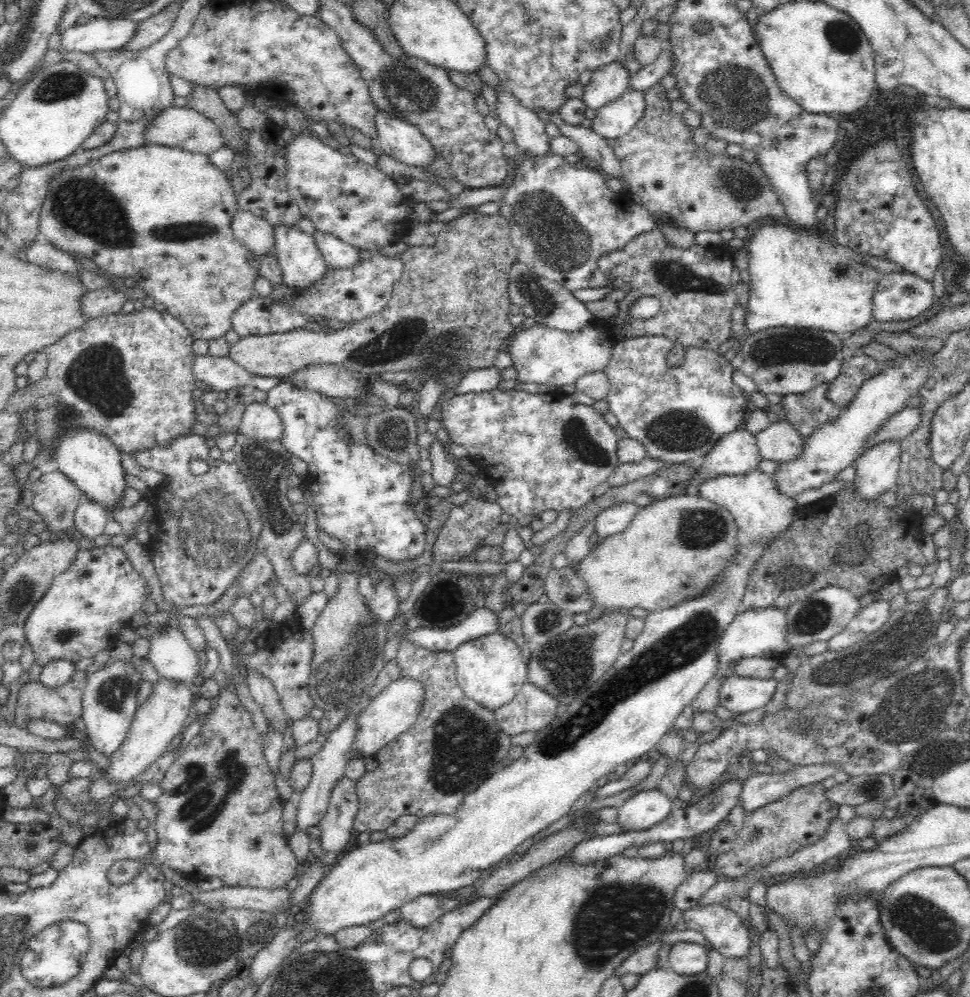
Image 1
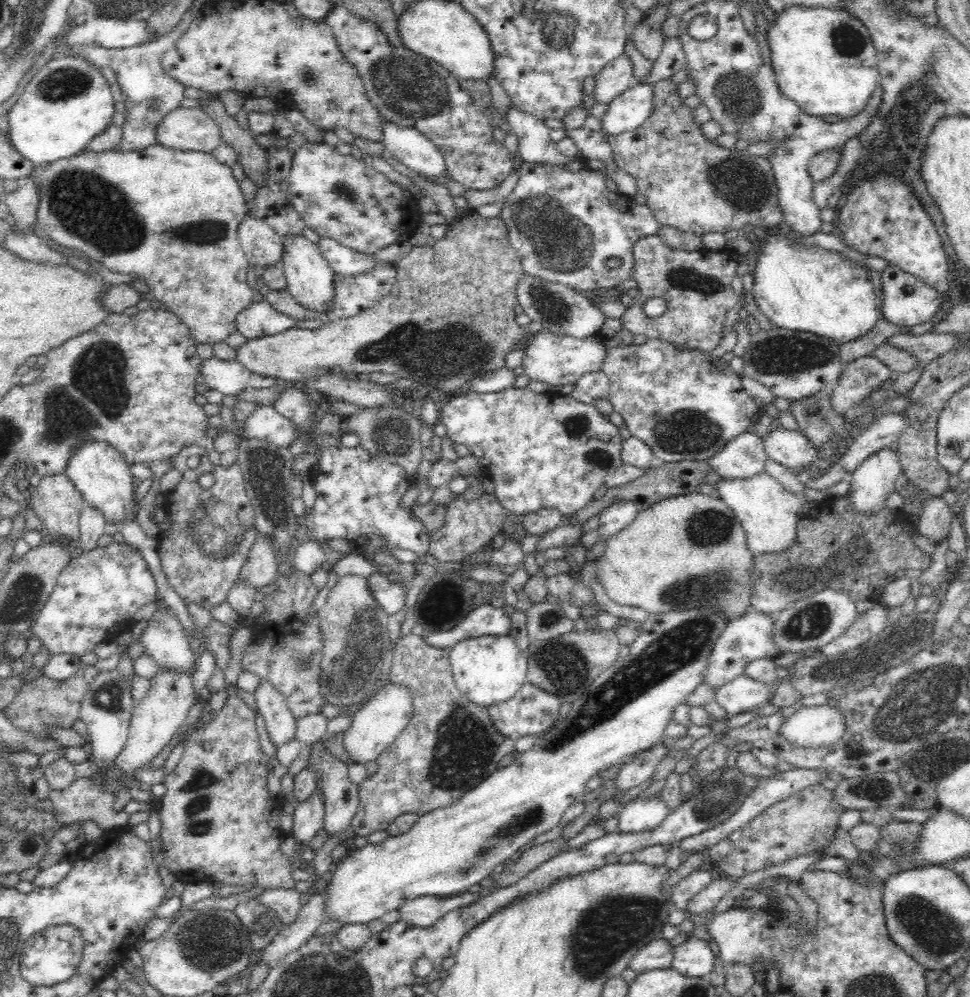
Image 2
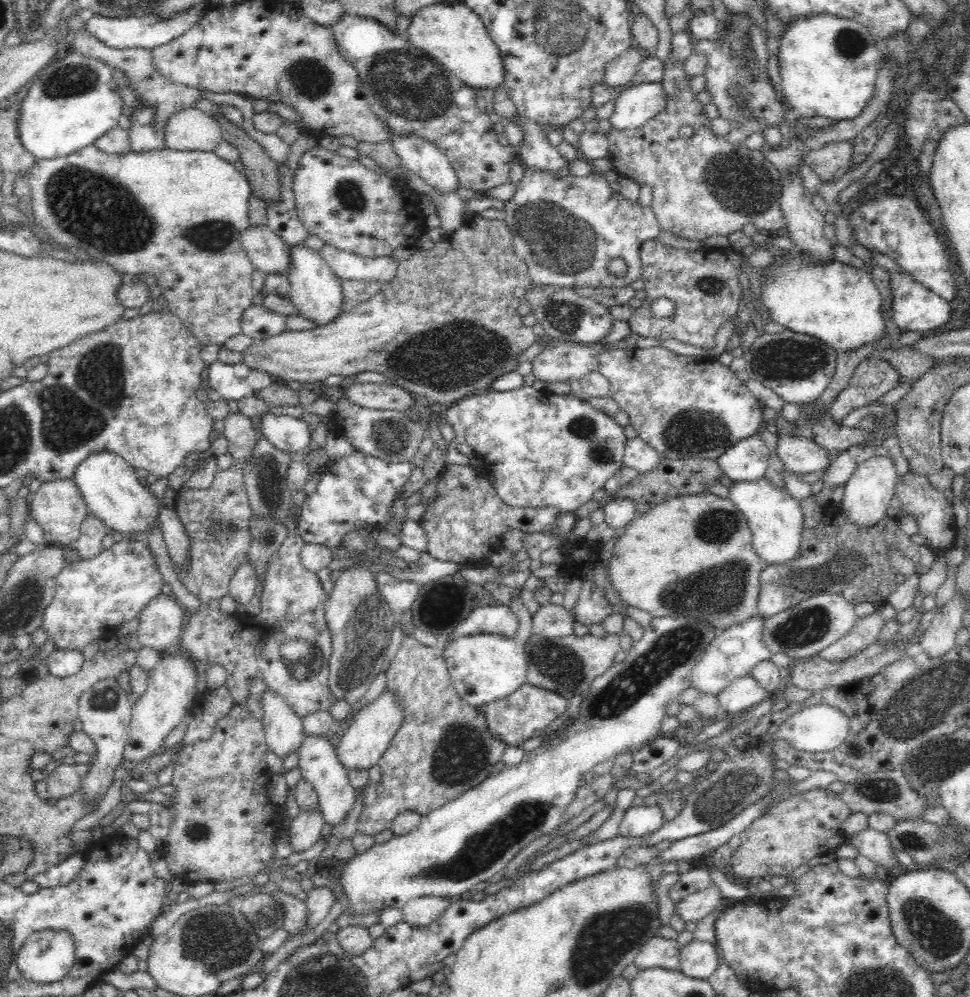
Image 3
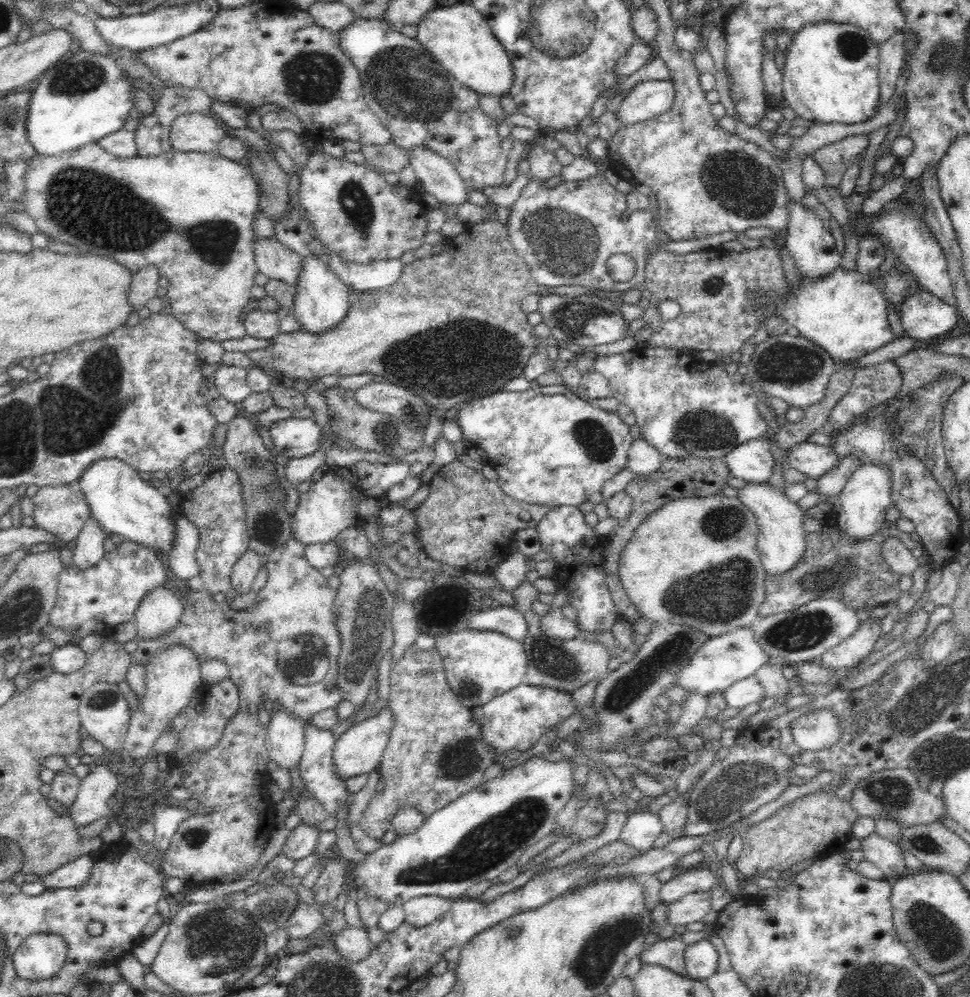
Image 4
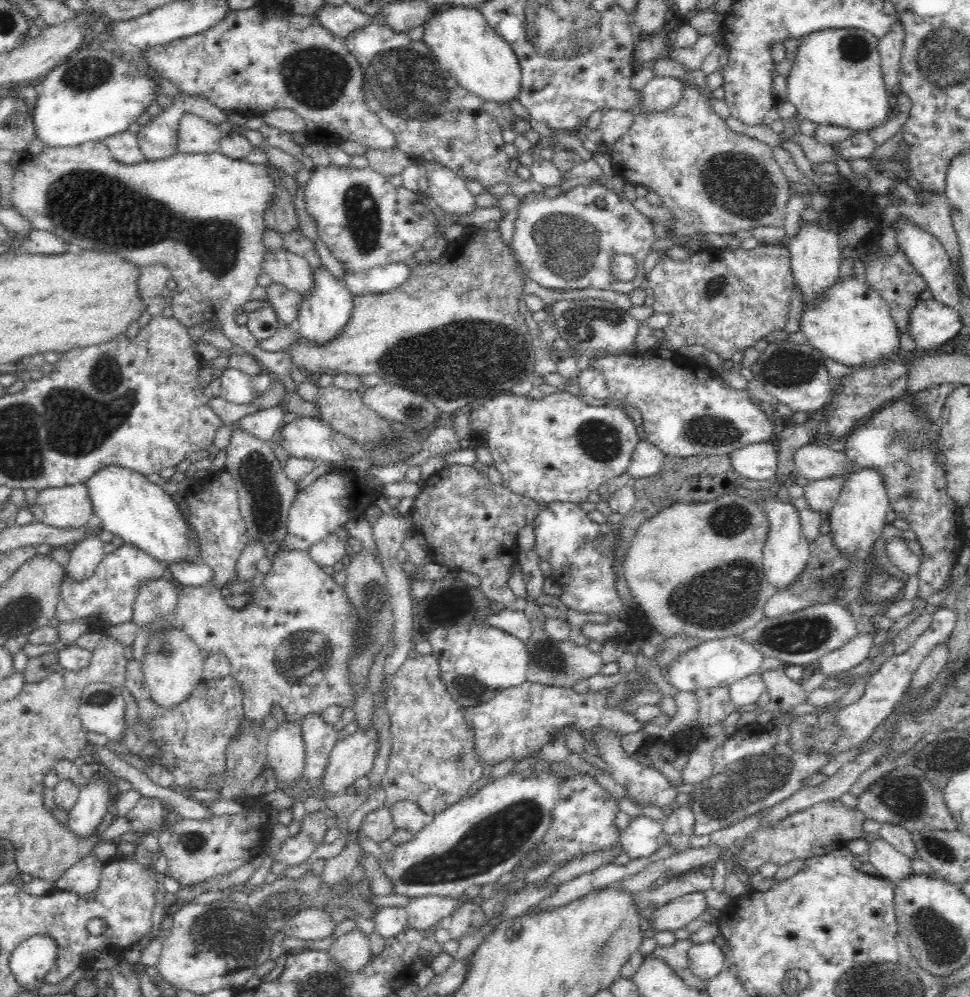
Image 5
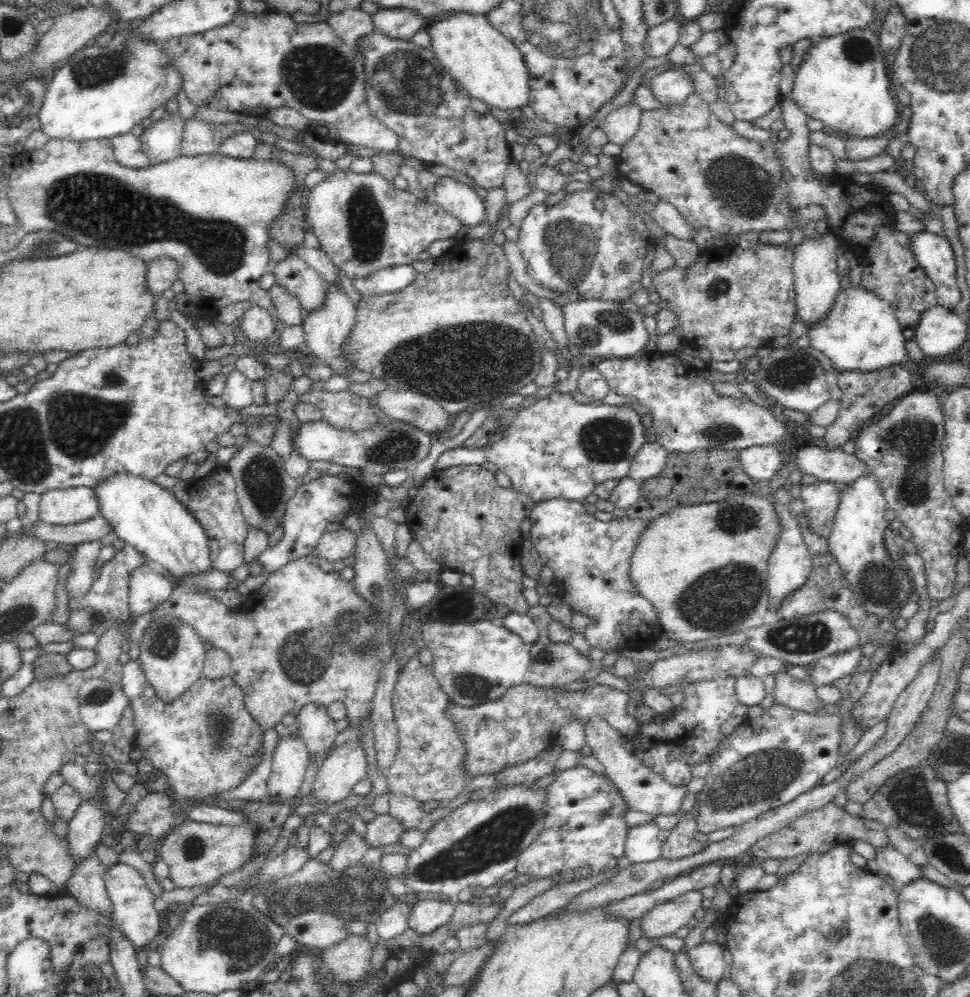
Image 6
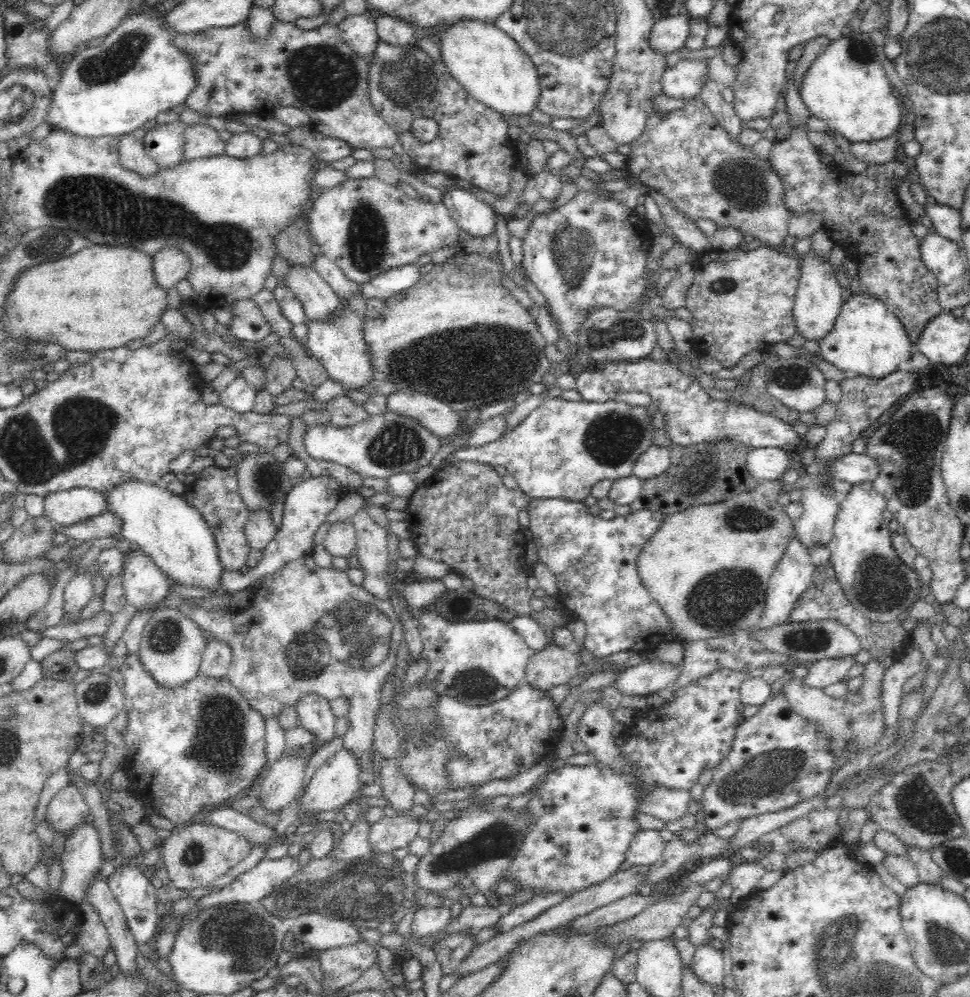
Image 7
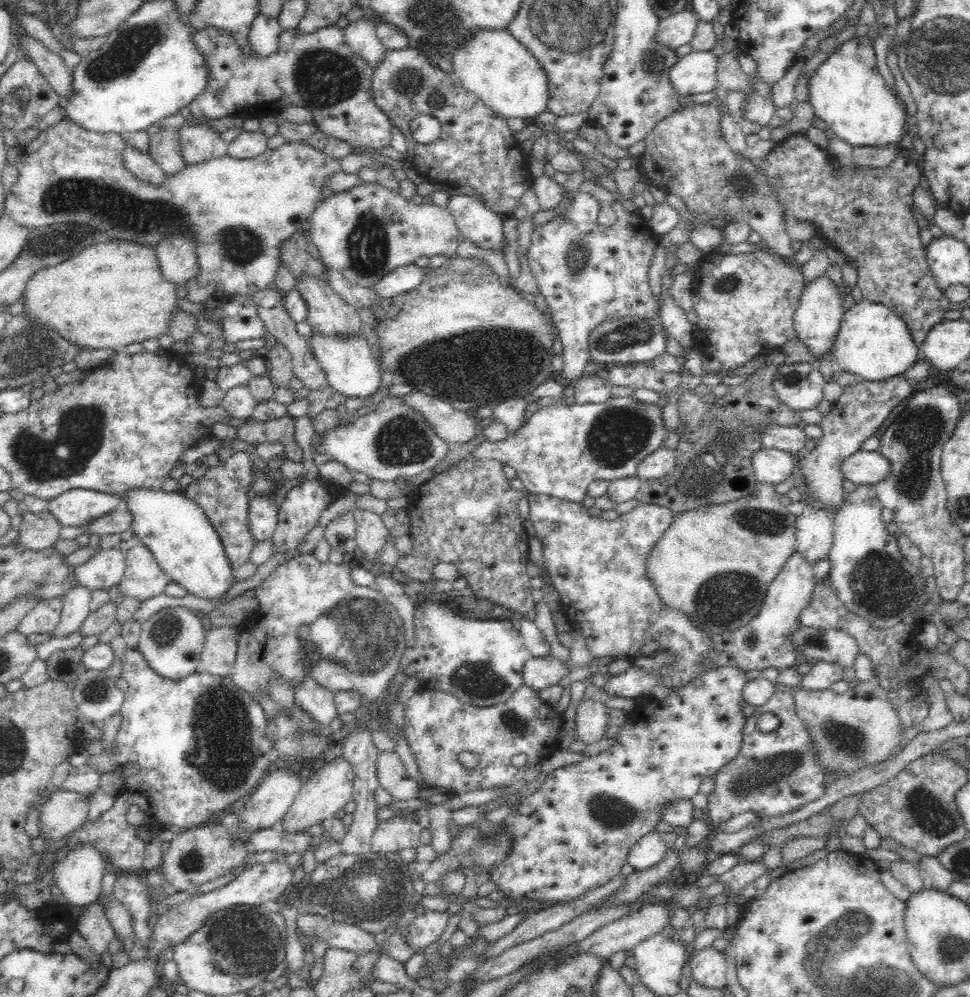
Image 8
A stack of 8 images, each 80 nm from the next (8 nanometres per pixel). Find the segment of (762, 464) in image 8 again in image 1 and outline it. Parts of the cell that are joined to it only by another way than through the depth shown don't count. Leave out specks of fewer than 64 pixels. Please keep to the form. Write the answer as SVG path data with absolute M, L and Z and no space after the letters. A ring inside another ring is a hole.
M743 427L728 434L704 454L702 468L709 474L744 474L752 468L759 468L761 456L756 445L756 437Z

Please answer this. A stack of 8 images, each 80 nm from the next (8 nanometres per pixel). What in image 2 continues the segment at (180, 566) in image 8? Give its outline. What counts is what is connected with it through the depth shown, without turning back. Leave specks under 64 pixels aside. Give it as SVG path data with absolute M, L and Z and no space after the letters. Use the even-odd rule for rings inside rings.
M95 438L80 442L76 448L72 448L72 454L64 466L64 474L83 494L86 504L99 510L106 520L122 525L132 510L135 513L138 510L138 503L132 499L135 486L132 485L133 476L128 461L108 442Z

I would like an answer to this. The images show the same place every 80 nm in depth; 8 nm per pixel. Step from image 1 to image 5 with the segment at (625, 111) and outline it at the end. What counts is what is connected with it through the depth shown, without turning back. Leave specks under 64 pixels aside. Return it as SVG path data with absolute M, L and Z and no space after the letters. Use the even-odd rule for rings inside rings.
M652 77L640 90L640 102L634 108L628 108L632 115L662 114L676 106L682 96L682 80L676 77Z

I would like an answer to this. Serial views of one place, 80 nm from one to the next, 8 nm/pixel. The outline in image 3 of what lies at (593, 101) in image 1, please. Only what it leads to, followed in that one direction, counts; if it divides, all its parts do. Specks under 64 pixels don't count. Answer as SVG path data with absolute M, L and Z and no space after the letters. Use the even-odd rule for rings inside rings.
M631 46L607 65L600 83L608 89L622 90L632 82L632 77L637 73L643 58L646 57L648 57L646 51Z

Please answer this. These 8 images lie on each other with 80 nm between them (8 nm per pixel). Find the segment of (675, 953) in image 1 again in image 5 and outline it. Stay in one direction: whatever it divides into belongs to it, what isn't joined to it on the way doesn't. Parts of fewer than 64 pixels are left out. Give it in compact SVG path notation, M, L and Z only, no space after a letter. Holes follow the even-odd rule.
M719 940L692 944L686 954L689 960L689 969L694 976L708 981L724 968L724 955L722 954Z

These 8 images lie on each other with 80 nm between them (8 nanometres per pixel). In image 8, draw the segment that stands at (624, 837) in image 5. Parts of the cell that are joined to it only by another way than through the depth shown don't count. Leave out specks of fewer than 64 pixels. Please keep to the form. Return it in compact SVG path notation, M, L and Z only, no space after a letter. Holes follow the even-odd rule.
M657 831L644 834L642 838L638 838L630 852L628 852L627 861L635 868L636 871L646 870L660 862L666 854L668 846L660 833Z

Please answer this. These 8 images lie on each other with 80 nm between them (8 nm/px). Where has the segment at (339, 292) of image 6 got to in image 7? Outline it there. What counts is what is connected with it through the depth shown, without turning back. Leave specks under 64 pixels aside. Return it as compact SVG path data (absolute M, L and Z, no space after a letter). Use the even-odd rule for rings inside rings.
M341 299L341 310L326 321L306 321L308 334L303 343L308 353L320 361L328 371L329 378L340 382L345 388L356 390L377 377L370 367L370 357L363 340L363 320L349 307L346 299Z

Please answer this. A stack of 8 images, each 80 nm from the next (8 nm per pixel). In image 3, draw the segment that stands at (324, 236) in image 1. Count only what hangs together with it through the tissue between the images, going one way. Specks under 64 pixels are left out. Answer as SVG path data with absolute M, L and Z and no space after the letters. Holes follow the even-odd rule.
M325 242L320 254L336 277L341 280L390 283L395 278L399 266L399 263L389 256L360 256Z

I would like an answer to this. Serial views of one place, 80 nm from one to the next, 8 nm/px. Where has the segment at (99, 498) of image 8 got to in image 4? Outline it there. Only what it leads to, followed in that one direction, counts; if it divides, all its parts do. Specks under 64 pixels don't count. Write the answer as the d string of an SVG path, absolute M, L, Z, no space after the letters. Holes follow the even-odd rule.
M78 481L39 487L33 503L32 517L37 526L66 544L79 535L84 522L91 516Z

